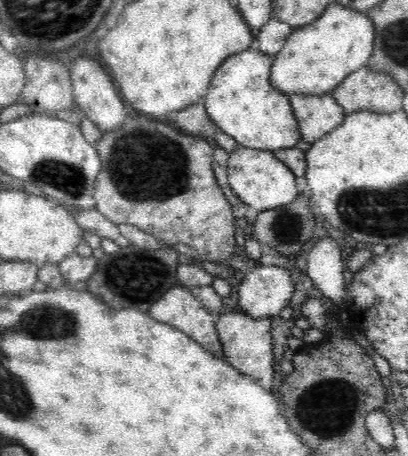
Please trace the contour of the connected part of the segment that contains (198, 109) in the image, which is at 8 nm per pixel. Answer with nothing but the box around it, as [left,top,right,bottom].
[177,101,218,141]

